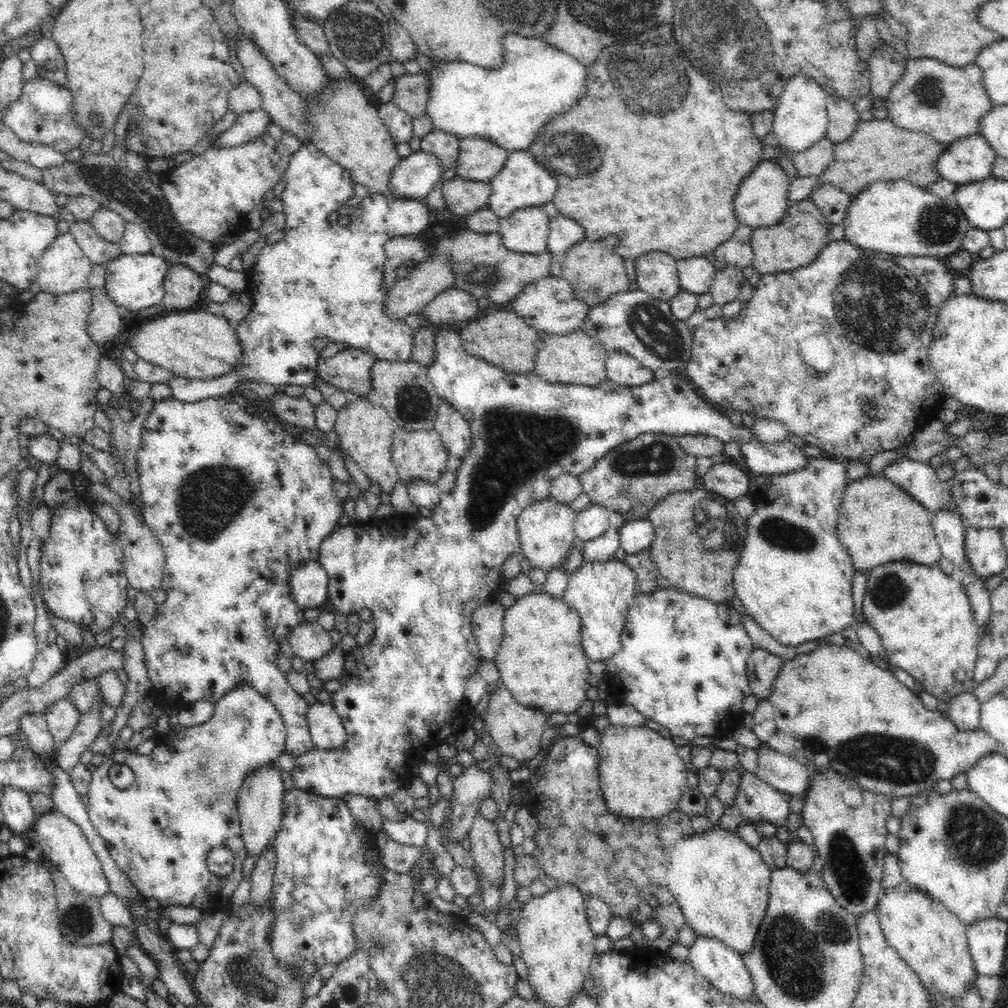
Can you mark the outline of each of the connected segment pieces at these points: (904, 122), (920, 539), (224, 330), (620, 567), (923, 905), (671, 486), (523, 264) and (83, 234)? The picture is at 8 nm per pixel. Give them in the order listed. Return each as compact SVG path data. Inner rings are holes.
M908 58L898 82L882 102L888 113L887 120L912 132L929 134L942 144L954 139L977 134L980 120L994 108L981 82L981 68L974 63L968 66L948 66L933 58Z
M868 475L850 484L838 509L838 542L850 552L855 572L866 574L875 566L910 561L936 565L941 557L931 524L931 513L885 477Z
M205 308L193 312L167 312L150 322L142 324L136 331L119 342L130 346L138 358L161 366L176 377L189 379L215 379L238 366L241 348L237 332L226 317L218 317Z
M615 558L584 561L578 570L570 574L567 590L561 600L580 615L582 644L590 660L605 661L618 652L628 611L637 596L636 585L636 573L626 563Z
M906 881L899 882L896 886L885 890L885 895L879 898L877 908L874 912L879 918L882 934L891 947L900 955L902 961L908 964L912 971L919 975L921 982L926 987L934 987L947 998L958 998L967 991L970 984L975 984L978 978L978 971L974 967L974 961L969 952L968 936L966 935L967 925L964 924L954 913L935 901L926 894L926 891L914 889Z
M664 433L640 434L634 440L615 446L579 478L580 483L582 483L582 491L590 497L592 504L600 504L610 512L617 511L622 514L632 510L637 519L647 519L650 510L660 504L661 500L666 498L668 494L690 492L696 488L703 489L702 484L697 484L696 463L697 459L684 451L677 436Z
M466 229L461 234L452 234L447 238L440 238L436 245L428 247L431 254L441 254L452 259L455 279L453 288L463 290L474 298L488 298L491 304L498 305L516 298L522 289L542 277L548 276L551 262L555 258L551 252L540 254L520 254L508 250L498 231L490 234L478 234Z
M90 221L69 223L69 233L75 238L83 253L94 263L104 265L122 254L118 242L104 240Z

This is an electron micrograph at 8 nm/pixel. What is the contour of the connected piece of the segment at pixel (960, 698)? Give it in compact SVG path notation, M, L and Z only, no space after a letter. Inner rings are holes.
M973 691L953 696L944 711L958 730L980 729L981 703Z

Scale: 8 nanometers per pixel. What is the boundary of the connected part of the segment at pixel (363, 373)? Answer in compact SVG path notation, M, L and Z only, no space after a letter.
M345 348L330 358L318 358L319 377L344 392L352 392L360 398L374 399L372 390L372 366L377 358L374 353L361 348Z

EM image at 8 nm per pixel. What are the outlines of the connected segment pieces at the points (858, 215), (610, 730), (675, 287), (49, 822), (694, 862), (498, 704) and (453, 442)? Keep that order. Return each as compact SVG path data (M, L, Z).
M908 180L876 181L869 184L852 196L846 216L841 222L844 226L844 240L858 249L876 251L885 256L933 257L943 261L962 249L964 233L972 228L953 195L943 200Z
M608 725L601 734L599 752L600 790L608 802L608 810L614 814L622 814L624 818L660 818L679 808L679 800L683 790L688 786L686 776L688 768L684 760L678 756L678 747L671 739L664 738L646 726Z
M650 252L634 260L638 290L652 298L669 301L681 290L677 261L662 252Z
M50 809L37 816L32 826L32 833L27 838L66 876L72 888L80 891L84 896L92 895L99 900L103 894L111 891L109 880L103 873L101 864L81 828L58 809Z
M714 825L707 831L682 837L671 850L666 880L672 896L676 897L685 921L705 938L716 938L739 954L754 948L758 929L766 914L770 896L771 872L759 850L742 840L738 833Z
M500 684L489 695L488 709L482 718L485 730L492 737L492 744L502 755L512 756L517 763L528 762L541 749L542 736L548 727L549 715L518 704L513 694L503 684Z
M441 399L433 428L450 456L466 458L471 445L468 421L446 399Z

